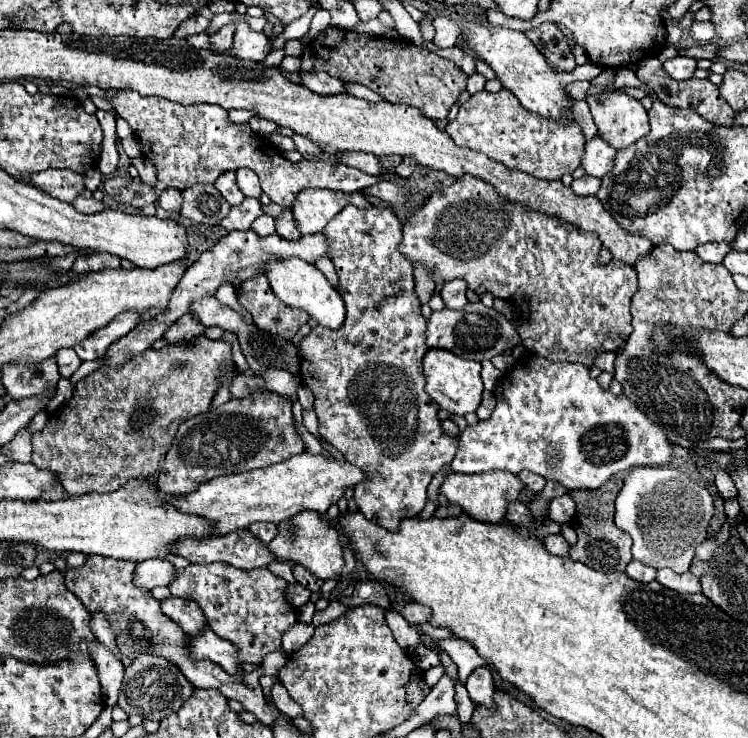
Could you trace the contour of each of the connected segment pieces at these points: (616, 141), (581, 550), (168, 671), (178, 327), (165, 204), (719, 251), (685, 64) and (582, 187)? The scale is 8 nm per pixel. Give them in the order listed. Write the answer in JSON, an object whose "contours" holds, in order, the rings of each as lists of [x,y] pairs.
{"contours":[[[[624,91],[588,95],[586,103],[602,139],[614,149],[624,149],[648,133],[648,113],[642,103]]],[[[612,477],[604,487],[596,489],[596,491],[570,491],[574,503],[576,503],[576,515],[572,517],[570,525],[574,527],[578,541],[574,547],[570,547],[570,557],[574,561],[584,561],[588,567],[594,567],[598,571],[624,571],[626,565],[632,559],[630,547],[632,547],[632,539],[628,533],[620,531],[614,525],[614,499],[620,493],[622,481]]],[[[140,653],[132,661],[132,665],[126,667],[120,697],[118,697],[118,707],[128,715],[140,715],[144,719],[162,721],[164,717],[168,717],[170,713],[182,707],[184,697],[188,697],[192,689],[194,689],[192,683],[188,683],[188,679],[180,673],[180,669],[172,665],[168,659]]],[[[186,313],[166,331],[164,339],[168,343],[178,343],[178,341],[190,341],[202,333],[204,333],[204,327],[200,325],[200,321],[192,313]]],[[[168,189],[168,191],[162,191],[160,199],[158,199],[160,207],[168,213],[178,213],[180,207],[182,207],[182,193],[176,191],[176,189]]],[[[704,243],[700,247],[696,247],[696,253],[700,255],[700,259],[708,261],[708,263],[722,263],[724,255],[732,249],[732,243]]],[[[676,55],[674,59],[668,59],[664,63],[664,69],[666,73],[676,79],[676,81],[684,81],[684,79],[690,79],[696,71],[696,59],[692,57],[682,57],[682,55]]],[[[584,175],[582,179],[572,181],[572,189],[576,191],[576,195],[596,195],[600,189],[600,183],[602,181],[592,175]]]]}

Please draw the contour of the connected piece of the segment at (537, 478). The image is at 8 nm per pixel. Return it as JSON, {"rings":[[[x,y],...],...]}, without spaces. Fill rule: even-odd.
{"rings":[[[520,471],[520,473],[518,473],[518,477],[520,477],[520,481],[526,485],[526,491],[524,491],[524,495],[540,493],[540,491],[544,489],[544,483],[546,483],[546,479],[544,479],[542,475],[536,475],[536,473],[532,473],[532,471]]]}

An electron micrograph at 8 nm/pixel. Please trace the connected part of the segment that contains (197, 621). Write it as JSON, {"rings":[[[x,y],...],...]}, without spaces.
{"rings":[[[168,597],[160,601],[160,609],[164,615],[168,615],[172,621],[176,621],[186,635],[198,635],[208,623],[196,603],[190,599],[178,599],[178,597]]]}

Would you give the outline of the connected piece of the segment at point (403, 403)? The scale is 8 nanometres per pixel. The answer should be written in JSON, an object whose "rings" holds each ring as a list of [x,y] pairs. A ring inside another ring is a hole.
{"rings":[[[348,205],[344,207],[344,211],[340,211],[340,215],[336,215],[336,219],[332,219],[332,223],[328,223],[328,227],[324,227],[322,231],[326,235],[326,245],[328,245],[328,257],[332,259],[334,263],[334,269],[338,273],[338,293],[342,295],[344,299],[344,307],[346,307],[346,321],[342,323],[340,329],[328,329],[328,327],[314,327],[302,341],[300,341],[300,347],[298,347],[298,355],[302,359],[302,367],[300,367],[300,377],[302,377],[302,383],[314,393],[314,411],[318,415],[318,431],[322,435],[322,439],[326,439],[332,447],[336,447],[348,463],[356,465],[356,467],[362,467],[368,475],[368,479],[364,479],[362,483],[356,485],[354,489],[354,501],[358,505],[358,509],[370,519],[374,521],[376,525],[380,527],[386,527],[390,531],[396,531],[400,527],[400,521],[404,517],[414,517],[418,515],[424,505],[426,505],[426,487],[428,483],[432,481],[432,477],[444,469],[446,465],[452,463],[454,459],[454,453],[458,449],[458,437],[456,435],[446,435],[442,431],[442,425],[440,425],[440,419],[438,419],[438,403],[430,399],[430,395],[426,395],[424,391],[424,373],[422,373],[422,357],[424,353],[428,351],[428,345],[426,345],[426,319],[422,317],[420,313],[420,299],[414,291],[414,283],[412,283],[412,263],[398,251],[398,245],[402,241],[402,225],[400,221],[396,219],[396,215],[386,209],[386,207],[368,207],[368,209],[358,209],[354,205]],[[400,275],[410,275],[410,283],[400,277]]]}

